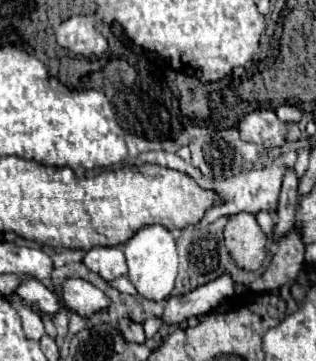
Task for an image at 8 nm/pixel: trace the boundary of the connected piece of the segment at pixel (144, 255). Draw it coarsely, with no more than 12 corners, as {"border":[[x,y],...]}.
{"border":[[144,225],[126,241],[128,277],[152,301],[178,273],[172,231]]}

